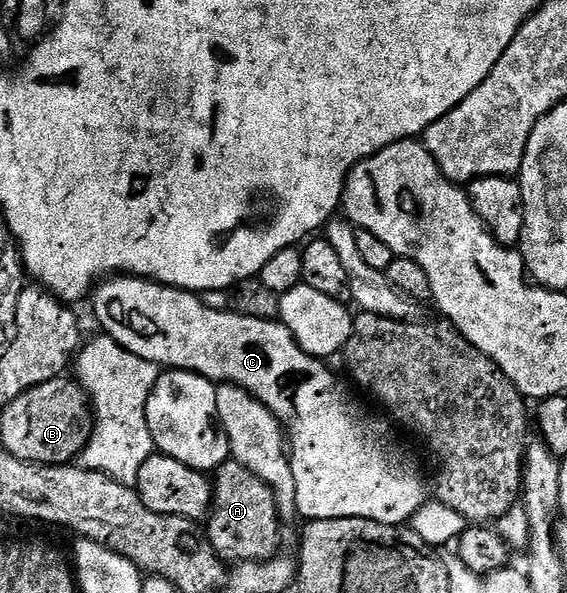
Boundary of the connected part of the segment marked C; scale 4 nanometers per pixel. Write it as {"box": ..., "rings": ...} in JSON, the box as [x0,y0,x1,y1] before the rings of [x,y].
{"box":[93,277,429,527],"rings":[[[111,277],[106,281],[100,282],[94,288],[93,300],[95,299],[95,319],[103,326],[102,330],[113,341],[117,341],[129,353],[137,357],[145,357],[145,361],[158,363],[160,368],[174,369],[177,371],[192,371],[198,375],[204,375],[216,385],[232,383],[234,387],[245,389],[254,399],[261,401],[269,413],[273,413],[279,420],[284,432],[289,436],[289,458],[291,468],[293,469],[293,481],[297,481],[297,501],[295,510],[300,516],[304,515],[304,520],[313,519],[368,519],[377,521],[385,525],[398,527],[411,521],[414,515],[429,499],[429,487],[423,484],[423,475],[417,468],[407,467],[399,463],[399,447],[395,444],[395,439],[391,436],[392,424],[388,422],[382,414],[374,415],[371,411],[366,411],[353,396],[347,392],[347,387],[330,371],[328,365],[322,359],[316,359],[315,356],[305,353],[301,345],[289,333],[289,329],[282,321],[259,320],[257,317],[241,315],[234,309],[228,311],[218,311],[211,309],[203,303],[202,298],[194,291],[182,291],[180,287],[167,287],[164,283],[155,283],[151,279],[141,279],[138,277]]]}

